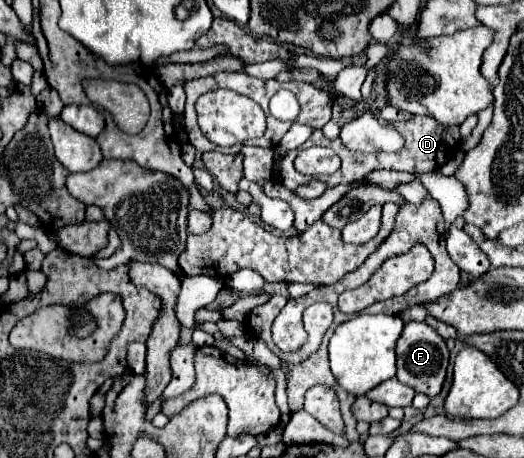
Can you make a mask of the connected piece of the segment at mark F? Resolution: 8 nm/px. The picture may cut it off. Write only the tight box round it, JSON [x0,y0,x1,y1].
[395,321,449,397]

